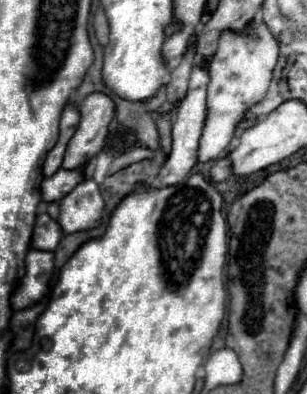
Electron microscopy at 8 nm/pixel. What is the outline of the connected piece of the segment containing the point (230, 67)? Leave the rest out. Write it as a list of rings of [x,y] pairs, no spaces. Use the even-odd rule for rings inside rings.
[[[261,23],[257,29],[251,25],[243,33],[225,31],[219,39],[219,49],[209,63],[209,87],[207,87],[207,121],[199,141],[199,163],[219,159],[235,137],[237,123],[245,113],[257,105],[271,83],[271,73],[279,57],[279,43],[271,31]]]

